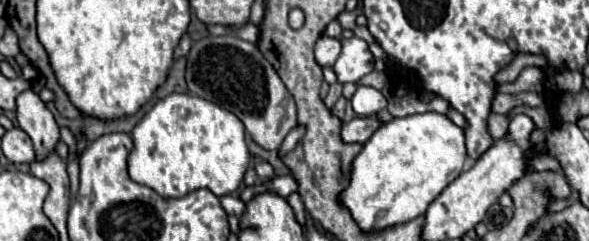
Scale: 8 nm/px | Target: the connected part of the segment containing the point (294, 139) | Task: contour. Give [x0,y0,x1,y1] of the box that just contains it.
[278,126,304,158]

